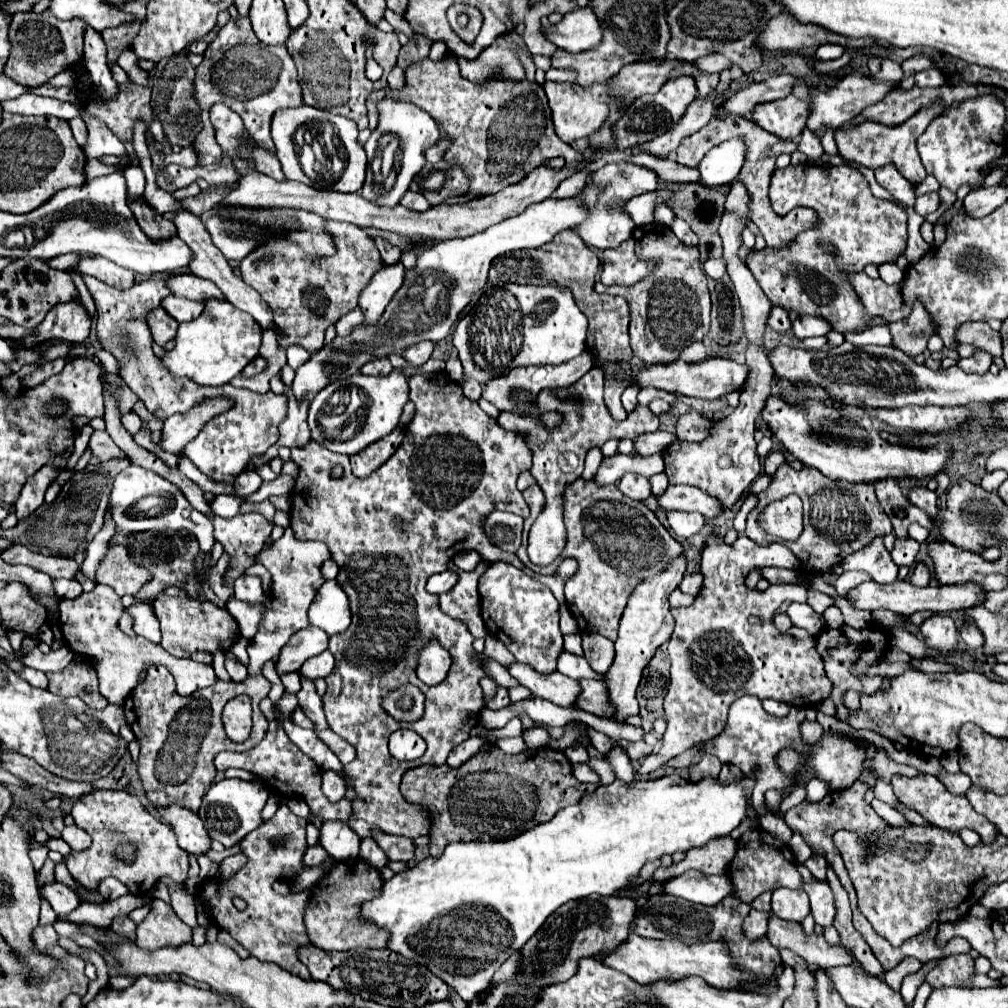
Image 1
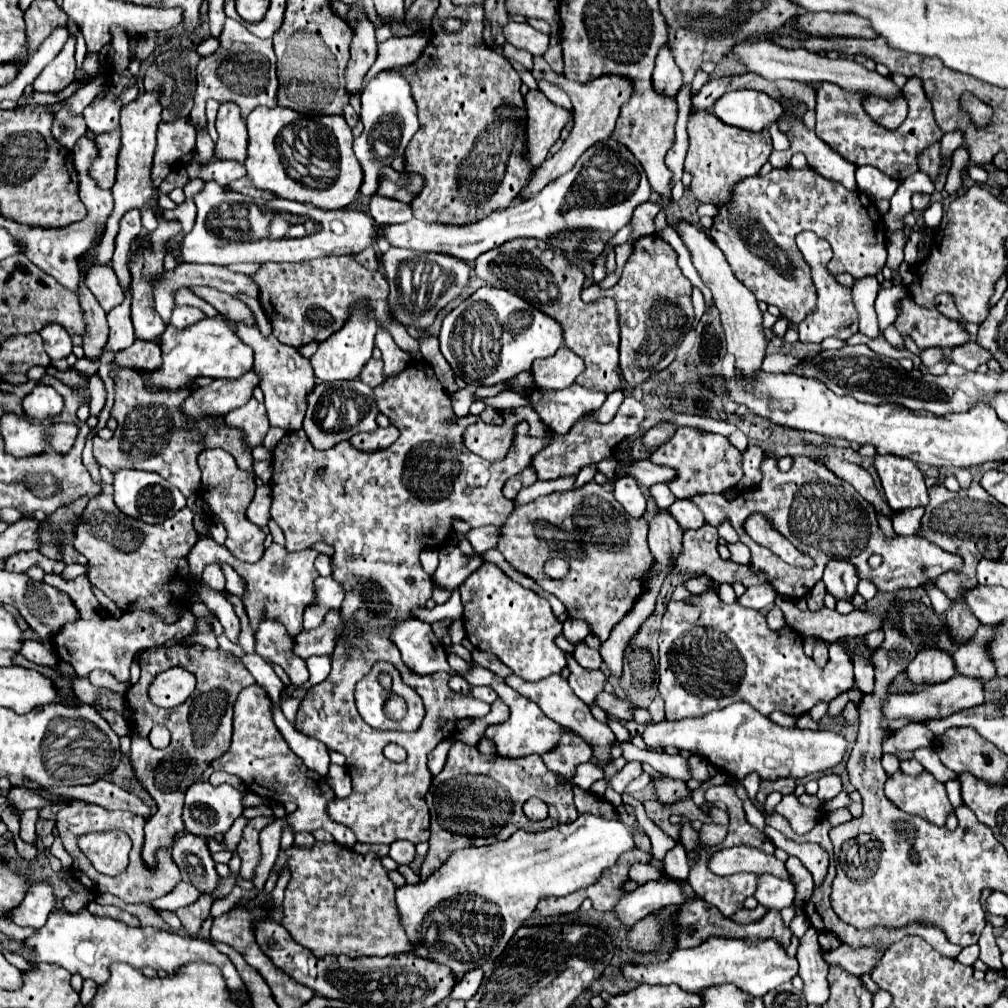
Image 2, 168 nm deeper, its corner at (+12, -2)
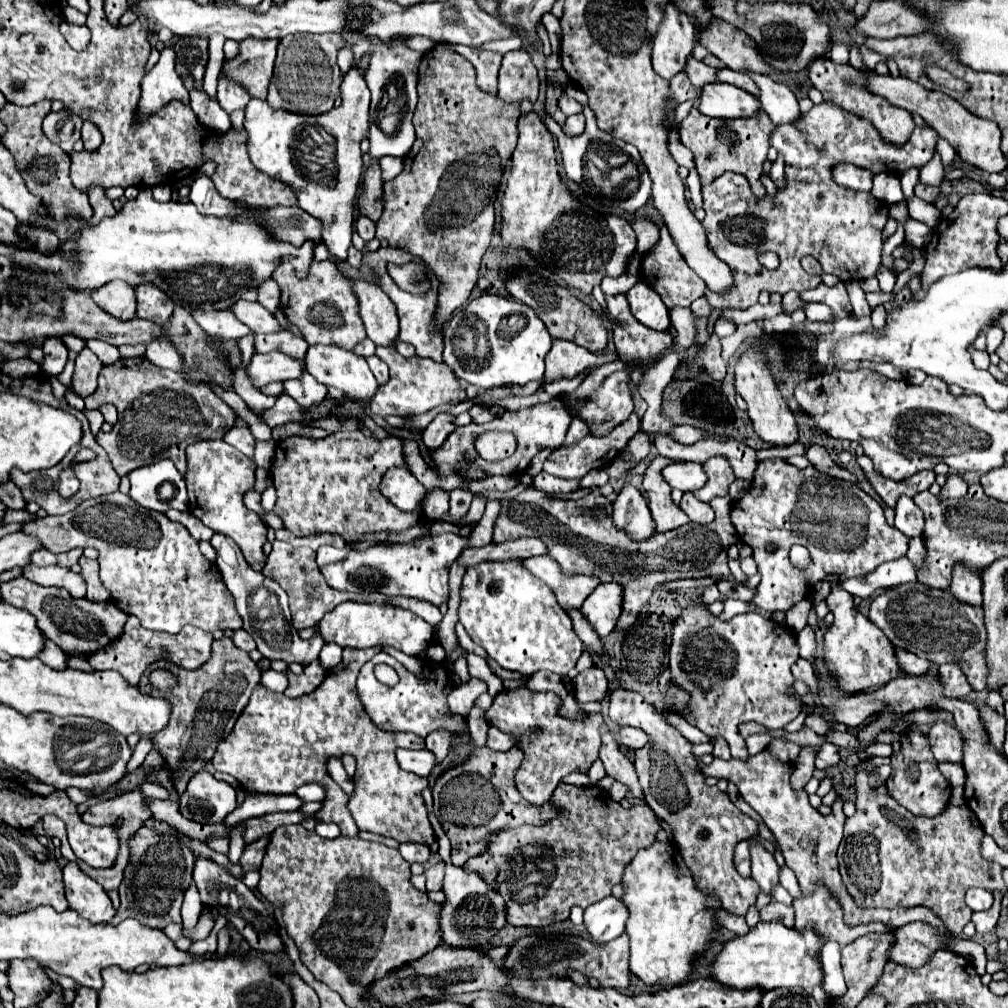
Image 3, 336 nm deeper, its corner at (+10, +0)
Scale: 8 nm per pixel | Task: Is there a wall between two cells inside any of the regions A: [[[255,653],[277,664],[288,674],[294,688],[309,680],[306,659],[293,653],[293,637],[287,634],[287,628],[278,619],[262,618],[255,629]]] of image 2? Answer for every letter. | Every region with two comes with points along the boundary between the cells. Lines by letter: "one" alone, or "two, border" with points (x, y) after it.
A: one

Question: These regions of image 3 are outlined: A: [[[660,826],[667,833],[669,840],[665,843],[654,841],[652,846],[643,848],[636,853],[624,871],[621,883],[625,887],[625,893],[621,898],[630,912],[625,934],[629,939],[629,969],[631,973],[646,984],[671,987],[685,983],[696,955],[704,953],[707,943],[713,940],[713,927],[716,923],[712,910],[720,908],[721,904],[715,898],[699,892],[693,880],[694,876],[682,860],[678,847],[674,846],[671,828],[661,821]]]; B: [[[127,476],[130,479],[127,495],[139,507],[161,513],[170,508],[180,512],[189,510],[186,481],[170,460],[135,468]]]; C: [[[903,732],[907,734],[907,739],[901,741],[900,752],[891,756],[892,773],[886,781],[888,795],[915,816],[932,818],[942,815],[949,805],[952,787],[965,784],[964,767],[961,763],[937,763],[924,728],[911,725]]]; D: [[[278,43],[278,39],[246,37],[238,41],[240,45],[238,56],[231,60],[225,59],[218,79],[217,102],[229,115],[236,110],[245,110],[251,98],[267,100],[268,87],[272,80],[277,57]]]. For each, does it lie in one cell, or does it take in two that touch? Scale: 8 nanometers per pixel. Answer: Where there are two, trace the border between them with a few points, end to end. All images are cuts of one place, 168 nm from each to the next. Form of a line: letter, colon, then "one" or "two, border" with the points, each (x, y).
A: one
B: one
C: two, border (937, 763), (937, 770), (951, 787)
D: two, border (221, 75), (237, 83), (251, 97)

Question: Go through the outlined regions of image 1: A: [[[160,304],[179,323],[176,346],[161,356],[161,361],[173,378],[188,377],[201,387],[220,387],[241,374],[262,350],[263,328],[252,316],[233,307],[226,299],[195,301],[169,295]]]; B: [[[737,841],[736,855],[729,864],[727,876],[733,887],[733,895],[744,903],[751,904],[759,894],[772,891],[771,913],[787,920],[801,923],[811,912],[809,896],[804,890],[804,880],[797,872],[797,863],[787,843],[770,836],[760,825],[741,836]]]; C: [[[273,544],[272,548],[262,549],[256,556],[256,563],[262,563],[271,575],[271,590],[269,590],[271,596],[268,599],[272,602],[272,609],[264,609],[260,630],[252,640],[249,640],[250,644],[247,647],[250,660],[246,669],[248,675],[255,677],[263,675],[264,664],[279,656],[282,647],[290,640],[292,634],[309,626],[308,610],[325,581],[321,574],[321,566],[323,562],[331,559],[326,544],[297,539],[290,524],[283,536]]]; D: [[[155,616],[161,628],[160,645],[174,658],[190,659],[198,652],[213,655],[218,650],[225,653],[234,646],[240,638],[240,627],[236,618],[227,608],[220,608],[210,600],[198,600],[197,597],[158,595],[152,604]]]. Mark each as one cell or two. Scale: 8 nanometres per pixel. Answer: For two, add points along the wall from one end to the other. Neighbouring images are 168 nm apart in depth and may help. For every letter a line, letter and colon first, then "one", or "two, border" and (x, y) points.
A: two, border (203, 301), (202, 310), (195, 318), (179, 323)
B: two, border (803, 890), (781, 886), (776, 887), (772, 891)
C: one
D: one

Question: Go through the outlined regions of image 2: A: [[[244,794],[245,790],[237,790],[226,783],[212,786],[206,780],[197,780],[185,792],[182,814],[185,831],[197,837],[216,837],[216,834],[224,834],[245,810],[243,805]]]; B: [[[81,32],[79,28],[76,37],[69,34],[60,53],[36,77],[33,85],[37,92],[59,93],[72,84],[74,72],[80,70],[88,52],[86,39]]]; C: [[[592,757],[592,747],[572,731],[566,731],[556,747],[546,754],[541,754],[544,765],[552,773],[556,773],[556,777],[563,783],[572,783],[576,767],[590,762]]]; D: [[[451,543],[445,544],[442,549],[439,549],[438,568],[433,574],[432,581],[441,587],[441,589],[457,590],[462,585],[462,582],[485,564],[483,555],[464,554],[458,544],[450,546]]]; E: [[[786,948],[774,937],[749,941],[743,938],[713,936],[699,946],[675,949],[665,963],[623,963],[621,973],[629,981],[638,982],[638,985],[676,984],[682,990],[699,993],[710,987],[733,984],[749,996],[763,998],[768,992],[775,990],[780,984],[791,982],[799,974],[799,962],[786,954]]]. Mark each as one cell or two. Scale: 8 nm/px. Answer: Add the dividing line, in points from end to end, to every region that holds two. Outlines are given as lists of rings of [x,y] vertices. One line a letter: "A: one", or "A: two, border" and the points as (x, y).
A: one
B: two, border (76, 37), (75, 50), (73, 52), (76, 69)
C: one
D: one
E: one

